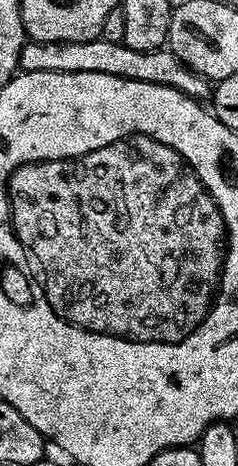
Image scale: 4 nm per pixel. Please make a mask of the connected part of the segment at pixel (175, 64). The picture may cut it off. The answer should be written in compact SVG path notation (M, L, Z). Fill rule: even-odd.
M98 37L85 42L54 40L53 42L25 41L20 53L19 69L23 72L102 72L106 76L129 78L148 84L162 84L180 91L181 94L197 100L204 100L210 94L210 82L172 53L171 49L161 48L150 52L138 52L125 46L123 42L111 42Z

